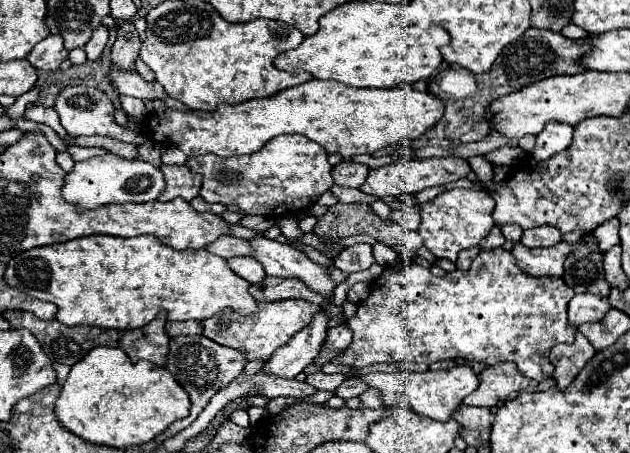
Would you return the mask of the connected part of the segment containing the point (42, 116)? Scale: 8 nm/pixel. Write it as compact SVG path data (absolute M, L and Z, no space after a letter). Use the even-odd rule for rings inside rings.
M31 105L31 107L27 107L27 109L25 109L23 119L35 121L35 123L45 123L45 125L49 125L51 129L55 129L59 137L67 137L67 139L69 139L69 135L63 131L63 127L61 127L61 123L59 123L59 117L57 117L57 113L53 111L53 107L49 107L49 109L47 109L47 107Z

